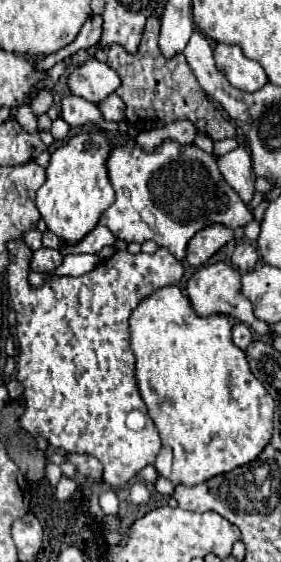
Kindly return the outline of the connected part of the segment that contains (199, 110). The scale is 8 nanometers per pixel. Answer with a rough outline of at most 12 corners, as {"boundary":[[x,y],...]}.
{"boundary":[[161,20],[139,50],[109,48],[135,130],[189,120],[213,142],[237,128],[201,90],[183,54],[159,50]]}

